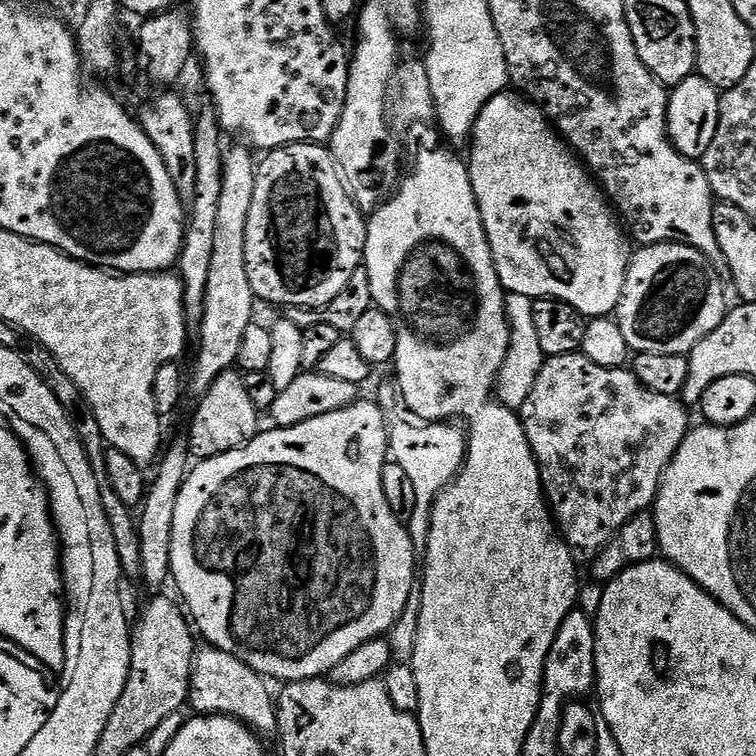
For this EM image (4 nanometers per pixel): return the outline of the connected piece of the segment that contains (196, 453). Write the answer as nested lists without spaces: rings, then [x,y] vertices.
[[[229,370],[218,374],[218,378],[214,378],[214,382],[203,392],[199,400],[196,417],[192,420],[192,436],[187,437],[188,448],[197,461],[209,460],[218,454],[241,448],[261,431],[262,413],[254,406],[254,401],[246,391],[243,372]]]

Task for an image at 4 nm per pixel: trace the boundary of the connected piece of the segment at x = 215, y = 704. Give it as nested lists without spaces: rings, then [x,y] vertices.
[[[204,646],[197,651],[192,667],[190,708],[193,713],[206,716],[233,716],[257,734],[275,733],[278,728],[276,704],[274,692],[268,689],[268,684],[265,677],[243,664],[237,656],[223,652],[221,648]]]

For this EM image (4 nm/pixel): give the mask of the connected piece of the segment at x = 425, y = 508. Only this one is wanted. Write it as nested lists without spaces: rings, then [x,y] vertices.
[[[428,422],[423,426],[416,426],[420,428],[396,428],[393,427],[390,432],[390,456],[391,459],[398,466],[402,466],[402,470],[406,470],[406,474],[410,477],[410,482],[414,486],[414,498],[418,502],[418,506],[414,506],[414,514],[410,514],[410,518],[406,522],[406,527],[409,536],[412,537],[412,544],[416,547],[417,553],[423,554],[428,551],[428,535],[430,534],[430,526],[432,525],[432,506],[436,503],[436,499],[439,498],[440,493],[456,479],[458,473],[460,473],[460,467],[464,465],[464,457],[468,450],[468,441],[466,439],[466,432],[463,427],[455,428],[457,425],[452,422]]]

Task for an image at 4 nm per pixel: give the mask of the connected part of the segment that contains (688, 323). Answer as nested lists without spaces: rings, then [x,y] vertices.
[[[669,242],[667,244],[645,244],[637,247],[631,253],[628,261],[628,273],[626,274],[626,282],[622,286],[620,305],[617,306],[614,313],[614,319],[618,322],[618,326],[622,326],[622,335],[626,337],[629,349],[633,353],[649,352],[650,354],[678,354],[679,356],[688,356],[693,346],[698,342],[702,342],[702,338],[706,338],[706,334],[718,330],[718,326],[730,311],[730,303],[728,304],[727,298],[724,297],[724,284],[726,288],[726,280],[725,277],[724,280],[720,277],[719,271],[721,272],[721,269],[713,261],[709,260],[706,254],[702,254],[697,248],[691,248],[689,244]]]

